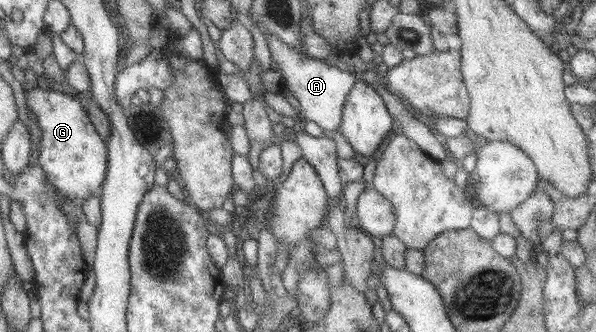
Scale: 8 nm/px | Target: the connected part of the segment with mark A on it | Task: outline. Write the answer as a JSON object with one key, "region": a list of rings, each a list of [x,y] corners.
{"region":[[[263,32],[270,57],[275,61],[276,67],[282,77],[279,84],[279,92],[290,92],[300,105],[300,114],[306,121],[315,122],[323,131],[337,130],[343,104],[347,94],[350,92],[356,78],[344,70],[335,67],[329,61],[318,61],[309,58],[305,54],[295,52],[287,44],[284,44],[277,36]]]}

